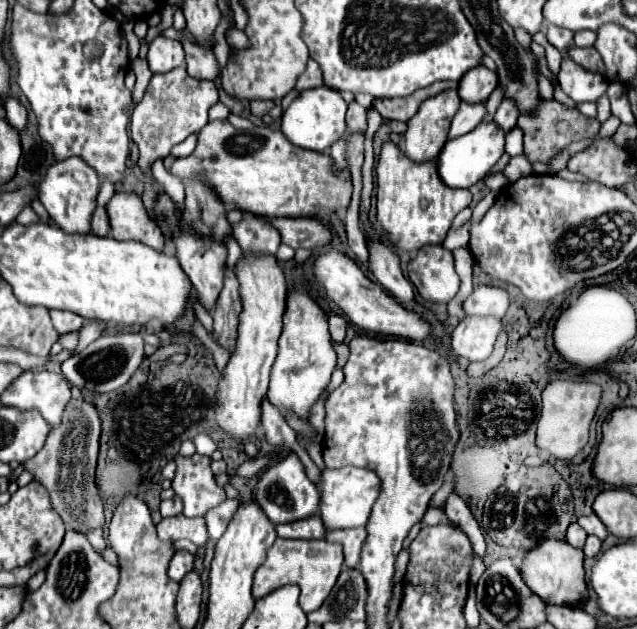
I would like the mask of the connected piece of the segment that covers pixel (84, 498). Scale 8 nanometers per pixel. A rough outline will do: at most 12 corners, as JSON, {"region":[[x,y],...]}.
{"region":[[72,398],[24,462],[64,524],[102,528],[98,408]]}

